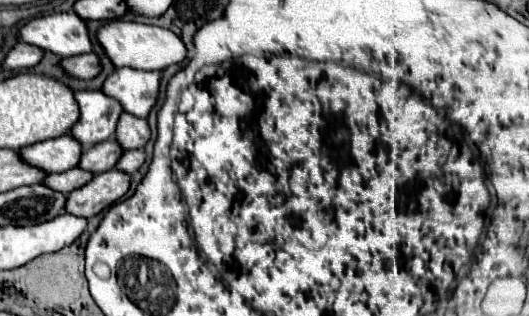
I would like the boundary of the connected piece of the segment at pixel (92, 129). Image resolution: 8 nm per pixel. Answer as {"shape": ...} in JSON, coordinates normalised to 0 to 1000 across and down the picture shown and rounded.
{"shape":[[[189,285],[140,291],[151,367],[132,405],[132,430],[147,443],[159,468],[185,449],[208,443],[216,430],[216,399],[231,361],[231,335],[212,310],[200,310]]]}

